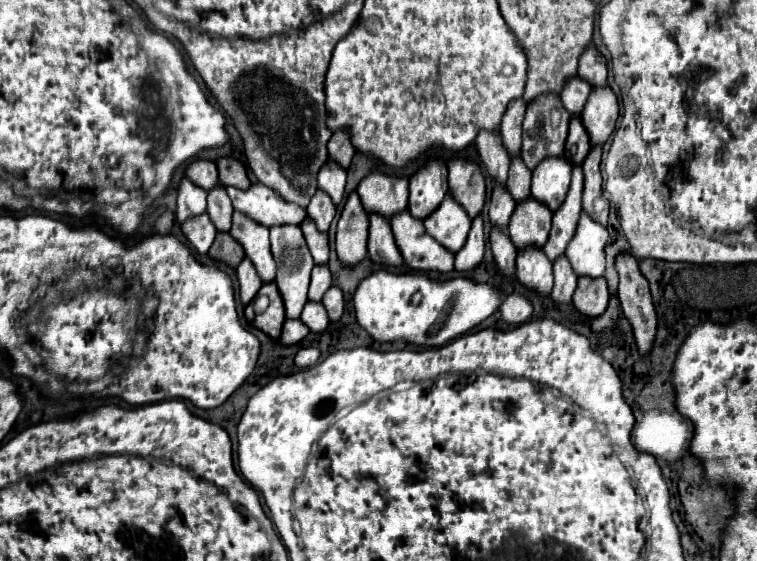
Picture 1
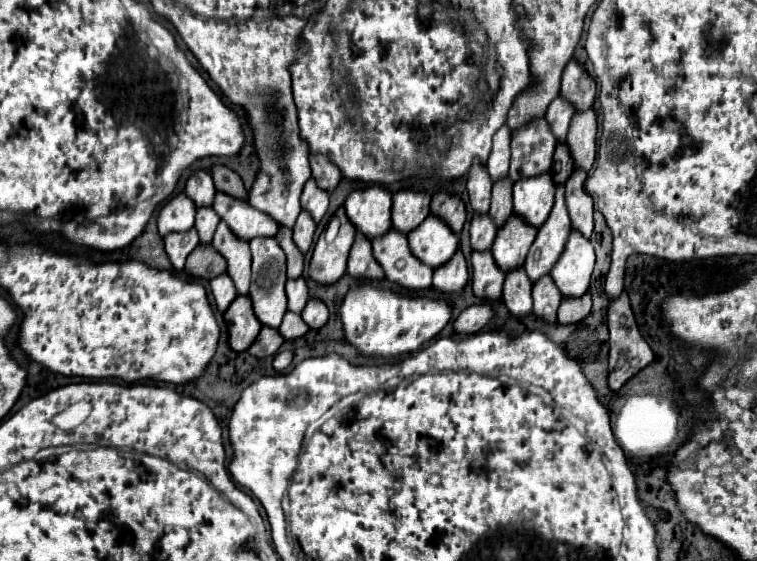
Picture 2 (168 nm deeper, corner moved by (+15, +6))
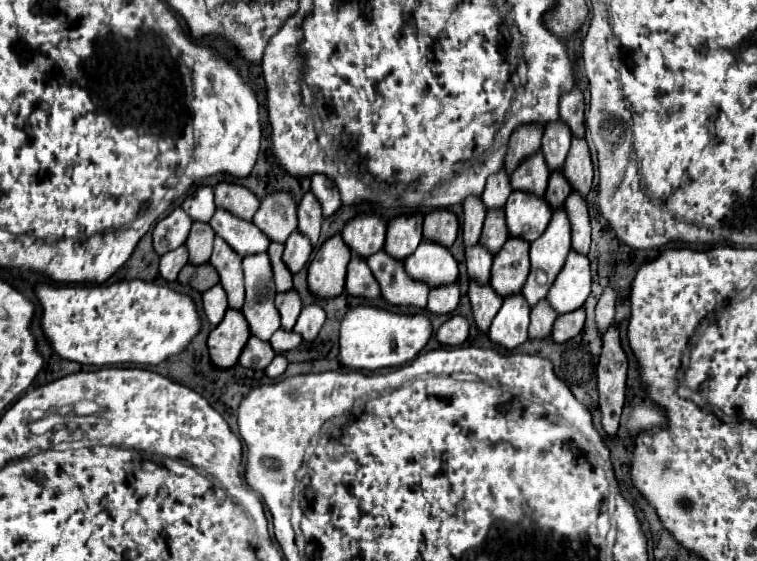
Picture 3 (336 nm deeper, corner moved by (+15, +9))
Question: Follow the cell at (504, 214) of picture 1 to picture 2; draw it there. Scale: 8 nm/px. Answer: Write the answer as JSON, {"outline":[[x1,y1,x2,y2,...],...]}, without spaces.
{"outline":[[475,214,471,220,471,246,473,250,489,250,497,232,493,226,493,218,489,214]]}

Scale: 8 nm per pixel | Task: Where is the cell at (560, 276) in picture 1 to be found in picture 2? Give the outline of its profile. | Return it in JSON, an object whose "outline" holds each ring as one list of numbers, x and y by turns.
{"outline":[[549,274,541,276,533,284,533,312,547,322,557,320,557,308,559,308,561,298,563,296,559,294,559,290]]}

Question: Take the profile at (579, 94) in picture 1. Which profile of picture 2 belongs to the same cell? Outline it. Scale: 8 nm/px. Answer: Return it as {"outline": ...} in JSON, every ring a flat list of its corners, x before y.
{"outline":[[557,96,557,98,549,104,549,108,547,108,547,112,545,112,545,118,549,120,551,130,553,130,553,134,557,136,559,142,565,142,565,134,567,134,569,120,571,120,573,114,575,114,573,104,569,104,563,96]]}

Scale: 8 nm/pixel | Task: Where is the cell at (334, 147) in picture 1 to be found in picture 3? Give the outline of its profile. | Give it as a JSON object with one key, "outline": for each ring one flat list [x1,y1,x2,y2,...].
{"outline":[[313,175,311,177,311,193,321,203,323,217,331,217,341,207,339,191,337,191,335,183,331,179,327,179,325,175]]}

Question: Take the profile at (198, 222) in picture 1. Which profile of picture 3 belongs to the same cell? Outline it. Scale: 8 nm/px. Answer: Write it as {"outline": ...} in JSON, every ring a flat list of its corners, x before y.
{"outline":[[185,247,175,249,165,253,165,257,161,257,159,261,159,275,165,281,175,281,179,271,183,269,183,265,187,265,187,255,185,255]]}

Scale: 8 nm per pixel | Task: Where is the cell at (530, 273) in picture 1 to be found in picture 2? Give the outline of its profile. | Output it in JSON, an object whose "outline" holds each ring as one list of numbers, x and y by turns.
{"outline":[[523,266,507,272,503,284,503,302,515,316,525,316,531,312,531,286,531,278,527,276]]}

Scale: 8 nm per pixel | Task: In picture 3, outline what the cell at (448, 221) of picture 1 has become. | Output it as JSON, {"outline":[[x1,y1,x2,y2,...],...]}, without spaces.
{"outline":[[425,243,405,259,405,271,411,279,417,279,429,289,451,285,457,281,457,263,447,247,437,247,437,243]]}

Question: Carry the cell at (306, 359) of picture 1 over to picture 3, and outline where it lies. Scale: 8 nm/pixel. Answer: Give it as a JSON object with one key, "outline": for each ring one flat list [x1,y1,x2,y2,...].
{"outline":[[277,355,271,361,271,365,265,369,265,375,271,377,271,379,277,379,277,377,281,377,285,373,285,369,287,369,287,359,283,355]]}

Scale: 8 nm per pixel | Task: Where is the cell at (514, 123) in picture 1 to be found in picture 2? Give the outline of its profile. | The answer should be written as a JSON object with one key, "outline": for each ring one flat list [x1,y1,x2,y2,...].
{"outline":[[503,124,495,136,493,136,493,148,491,148,491,154,489,154,489,160,487,160,487,170,495,180,507,176,507,170,509,170,509,140,511,140,511,130,507,124]]}

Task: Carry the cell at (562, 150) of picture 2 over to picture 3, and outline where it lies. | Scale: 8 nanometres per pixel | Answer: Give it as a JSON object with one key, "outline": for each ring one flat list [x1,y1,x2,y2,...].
{"outline":[[557,171,549,177,549,187,547,187,547,193,545,193,545,201,549,203,551,209,559,209,559,207,563,207,569,191,571,191,571,187,567,185,563,173]]}

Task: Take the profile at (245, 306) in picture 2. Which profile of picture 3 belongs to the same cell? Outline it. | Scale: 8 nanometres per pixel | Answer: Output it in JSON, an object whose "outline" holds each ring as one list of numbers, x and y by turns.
{"outline":[[227,311,223,321,209,333,207,351,211,363,221,367,233,367,249,339,249,327,245,327,245,317,241,311]]}

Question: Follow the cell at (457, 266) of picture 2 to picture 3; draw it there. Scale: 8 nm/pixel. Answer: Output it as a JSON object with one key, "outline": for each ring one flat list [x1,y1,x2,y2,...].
{"outline":[[453,283,451,287,437,287,429,293,427,311,433,315,447,315,451,313,459,303,459,287]]}

